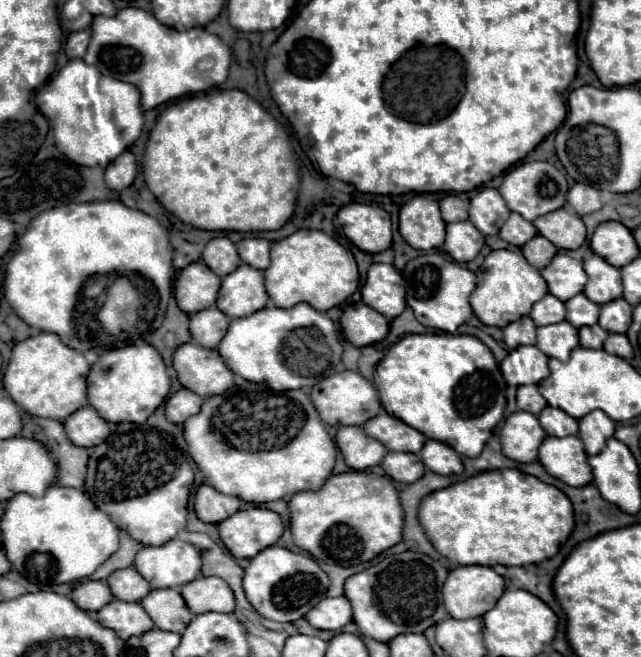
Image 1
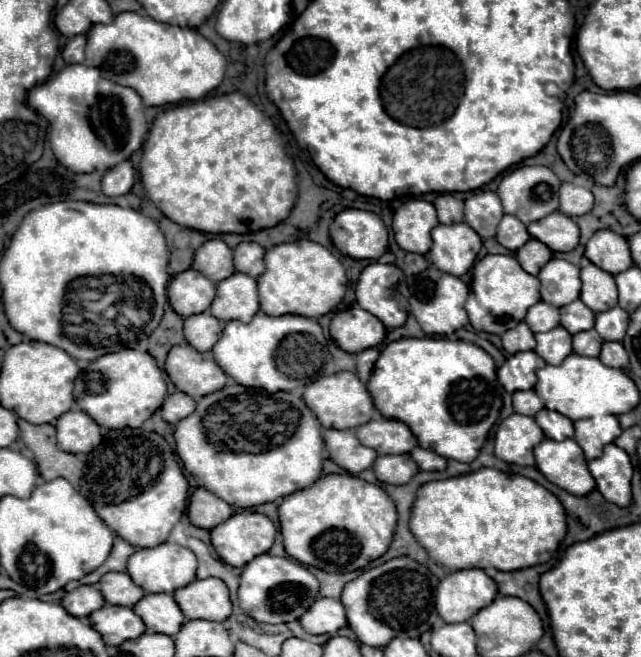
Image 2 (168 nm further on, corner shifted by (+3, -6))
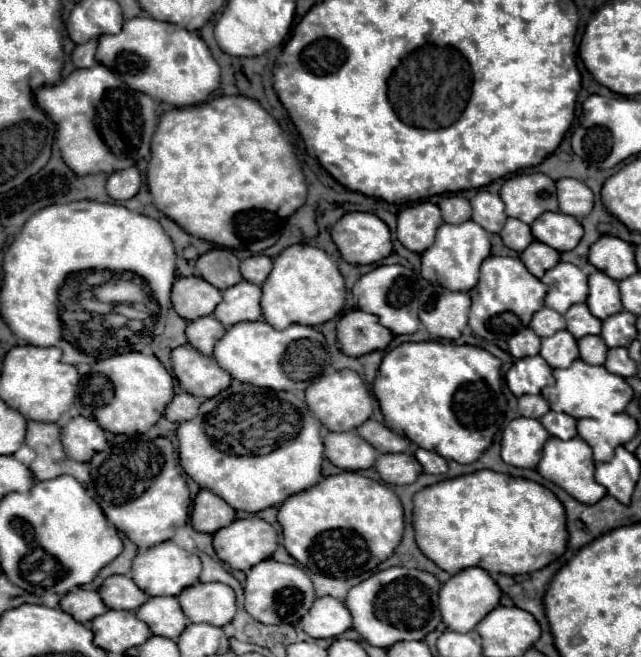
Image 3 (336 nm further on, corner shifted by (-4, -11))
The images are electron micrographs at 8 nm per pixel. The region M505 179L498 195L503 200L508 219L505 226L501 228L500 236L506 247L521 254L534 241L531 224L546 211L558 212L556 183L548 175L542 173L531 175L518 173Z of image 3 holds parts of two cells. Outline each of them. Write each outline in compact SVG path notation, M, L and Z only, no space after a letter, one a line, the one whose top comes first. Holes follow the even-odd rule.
M518 173L505 179L498 195L508 217L531 226L546 211L558 212L556 183L548 175Z
M508 217L505 226L501 228L500 236L506 247L518 251L520 254L534 241L531 226L521 222L521 219L511 217Z

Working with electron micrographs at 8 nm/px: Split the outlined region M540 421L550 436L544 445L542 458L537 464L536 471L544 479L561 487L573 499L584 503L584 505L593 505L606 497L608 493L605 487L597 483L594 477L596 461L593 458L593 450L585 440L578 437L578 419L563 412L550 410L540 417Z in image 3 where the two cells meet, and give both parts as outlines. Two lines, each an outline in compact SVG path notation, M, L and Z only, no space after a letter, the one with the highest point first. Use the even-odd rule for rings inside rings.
M550 410L545 413L543 417L540 417L540 421L550 436L564 440L569 440L572 437L578 436L578 419L566 413Z
M549 436L544 445L542 458L537 464L536 471L544 479L561 487L573 499L584 503L584 505L593 505L608 495L605 487L602 487L595 480L596 461L593 458L593 450L581 437L575 436L569 440L564 440Z

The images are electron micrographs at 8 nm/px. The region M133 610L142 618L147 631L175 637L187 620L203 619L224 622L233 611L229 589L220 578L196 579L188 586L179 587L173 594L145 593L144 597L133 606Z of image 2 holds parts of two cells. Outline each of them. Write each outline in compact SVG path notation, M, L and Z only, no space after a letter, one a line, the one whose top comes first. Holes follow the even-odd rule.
M220 578L196 579L173 593L187 620L203 619L224 622L233 611L229 589Z
M145 593L133 610L142 618L147 631L166 636L175 637L187 621L173 594Z

